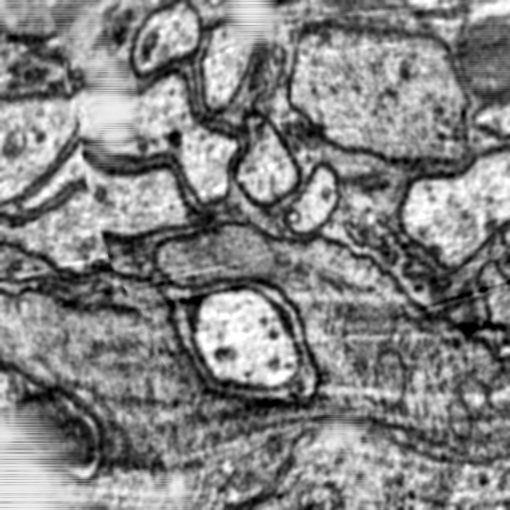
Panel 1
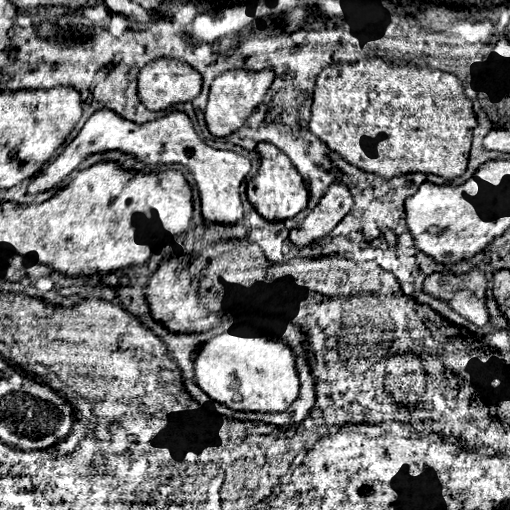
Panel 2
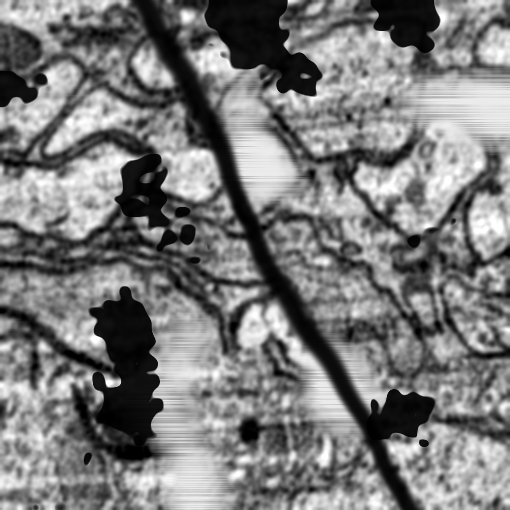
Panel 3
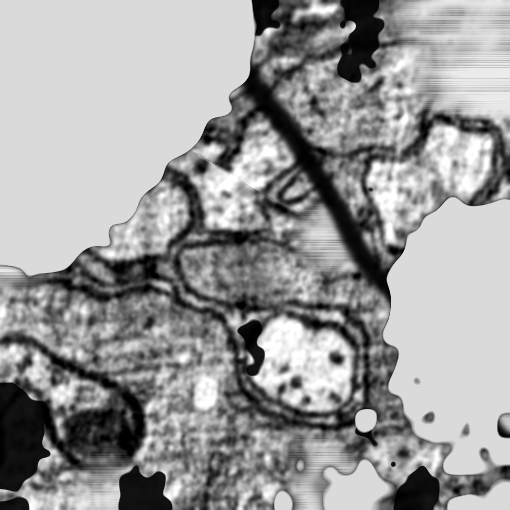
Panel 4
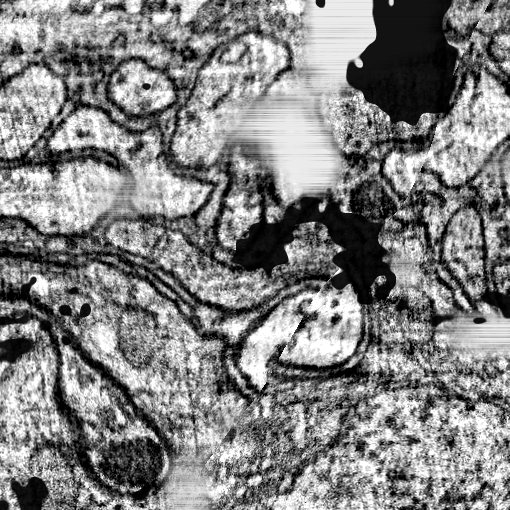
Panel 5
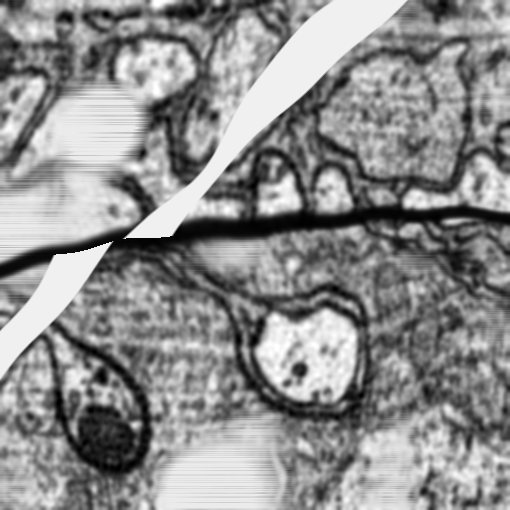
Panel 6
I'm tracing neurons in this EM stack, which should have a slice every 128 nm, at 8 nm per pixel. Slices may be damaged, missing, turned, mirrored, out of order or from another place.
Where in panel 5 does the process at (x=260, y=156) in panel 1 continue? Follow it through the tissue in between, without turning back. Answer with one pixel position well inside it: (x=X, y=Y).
(x=242, y=220)

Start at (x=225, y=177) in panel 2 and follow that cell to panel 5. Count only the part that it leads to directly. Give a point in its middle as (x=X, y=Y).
(x=156, y=191)

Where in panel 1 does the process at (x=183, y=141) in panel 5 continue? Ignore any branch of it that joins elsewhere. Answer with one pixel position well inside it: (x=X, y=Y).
(x=230, y=51)

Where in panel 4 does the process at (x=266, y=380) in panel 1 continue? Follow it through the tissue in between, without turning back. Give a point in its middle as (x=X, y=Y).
(x=312, y=370)

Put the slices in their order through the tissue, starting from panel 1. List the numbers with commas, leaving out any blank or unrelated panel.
1, 2, 4, 6, 3, 5

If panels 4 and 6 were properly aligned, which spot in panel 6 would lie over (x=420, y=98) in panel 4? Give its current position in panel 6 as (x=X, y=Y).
(x=458, y=143)

